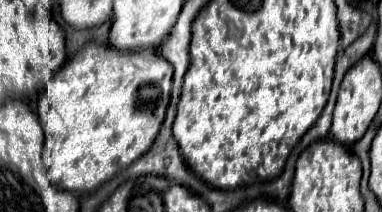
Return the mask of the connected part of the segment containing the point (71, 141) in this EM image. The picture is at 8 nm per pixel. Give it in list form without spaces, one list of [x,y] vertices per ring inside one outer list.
[[[94,42],[86,44],[70,62],[64,64],[62,70],[56,72],[56,76],[48,84],[46,94],[38,102],[38,116],[40,116],[40,122],[44,126],[44,134],[46,134],[44,164],[48,168],[48,180],[58,190],[66,190],[66,192],[74,192],[74,194],[90,194],[90,192],[96,192],[104,182],[108,182],[116,172],[120,172],[122,168],[130,166],[132,162],[136,162],[136,158],[144,156],[150,150],[152,142],[156,140],[156,134],[160,132],[160,126],[164,122],[166,106],[170,102],[170,88],[172,88],[172,66],[166,60],[162,60],[160,56],[156,56],[154,50],[140,50],[140,52],[132,54],[132,52],[120,52],[120,50],[104,46],[104,44],[94,44]]]

